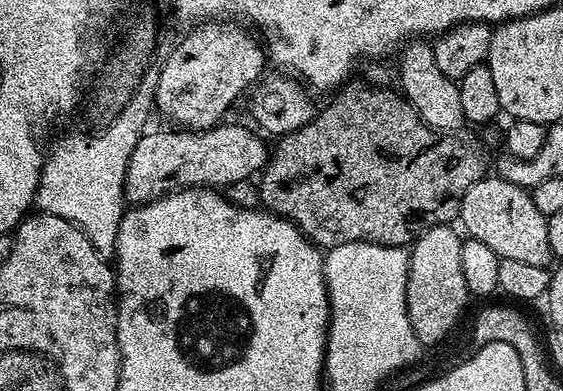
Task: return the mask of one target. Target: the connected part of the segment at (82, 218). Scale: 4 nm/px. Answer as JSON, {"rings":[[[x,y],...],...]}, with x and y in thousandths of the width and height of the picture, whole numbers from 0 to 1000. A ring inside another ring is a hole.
{"rings":[[[252,215],[243,223],[234,256],[222,269],[218,284],[218,304],[222,312],[210,309],[208,322],[208,355],[201,353],[135,353],[130,343],[115,343],[101,366],[94,373],[94,386],[82,391],[76,404],[76,422],[73,430],[73,458],[66,473],[66,501],[62,509],[62,527],[75,547],[89,547],[91,552],[105,552],[112,563],[119,563],[126,573],[133,573],[155,601],[162,614],[162,624],[171,639],[183,655],[194,655],[208,637],[208,593],[211,588],[211,573],[215,570],[215,552],[218,545],[218,504],[222,499],[222,440],[226,419],[233,404],[233,389],[240,389],[240,368],[247,368],[252,343],[259,340],[261,325],[258,322],[265,312],[265,299],[274,299],[275,274],[272,269],[272,233],[263,217]]]}

